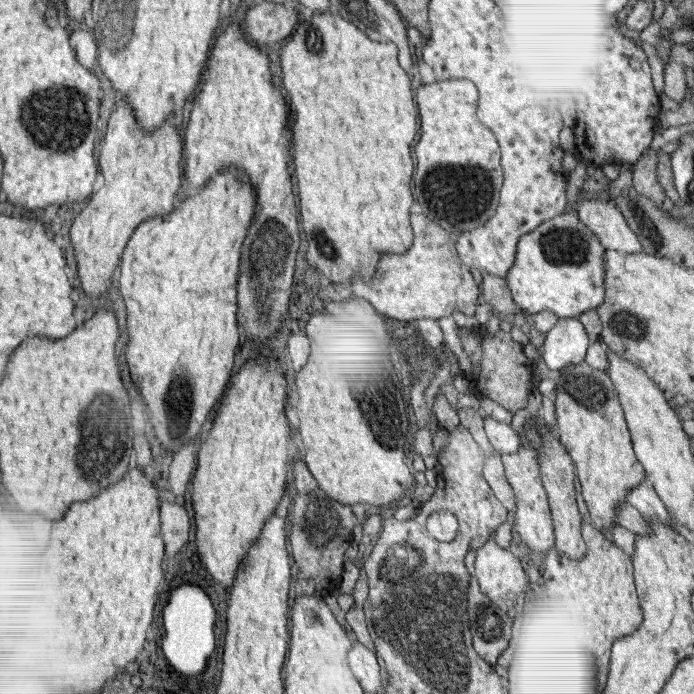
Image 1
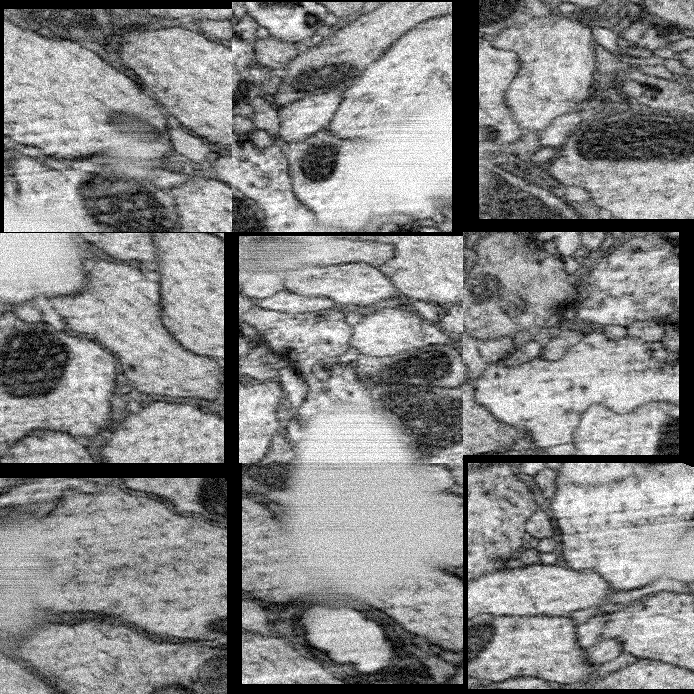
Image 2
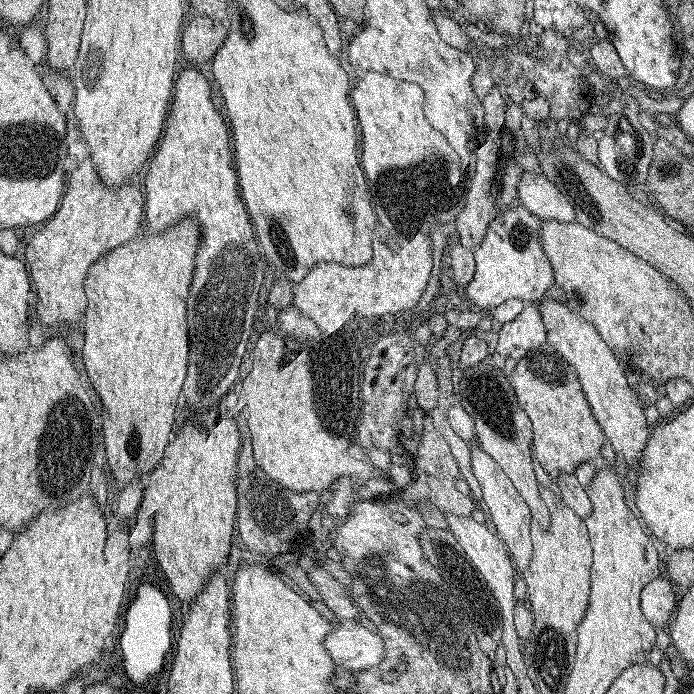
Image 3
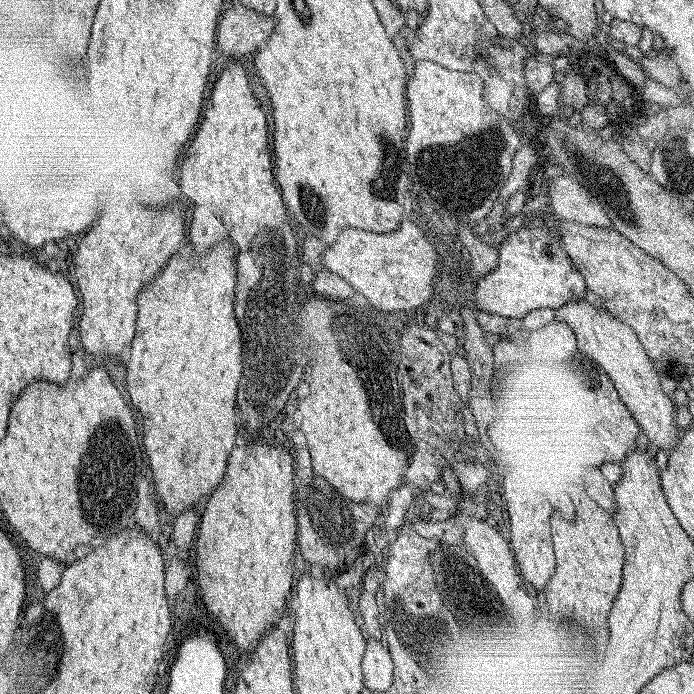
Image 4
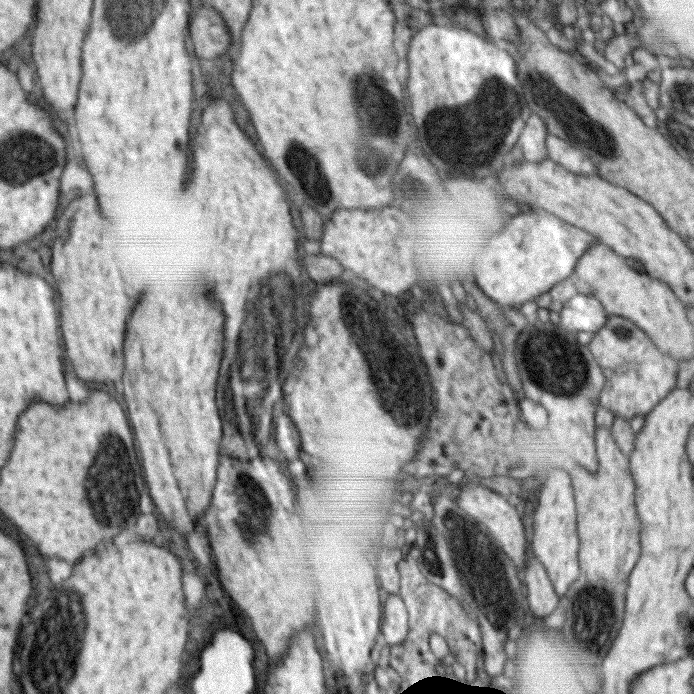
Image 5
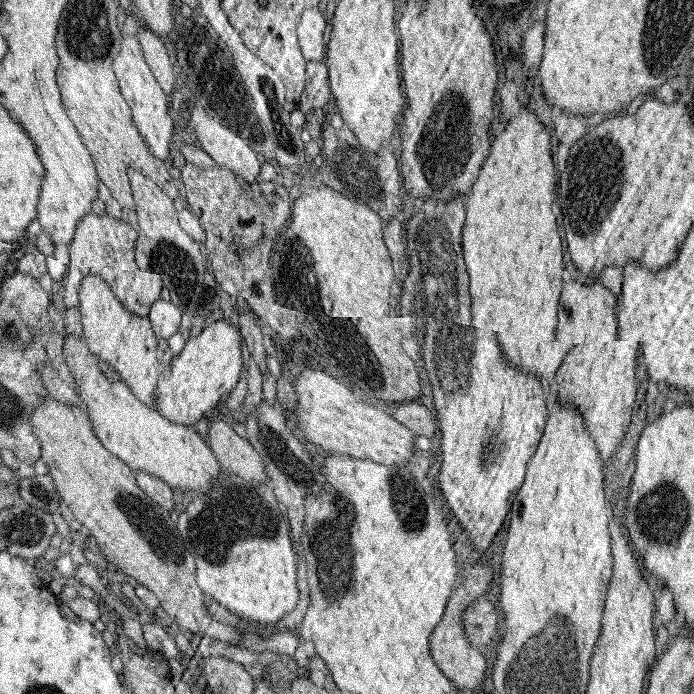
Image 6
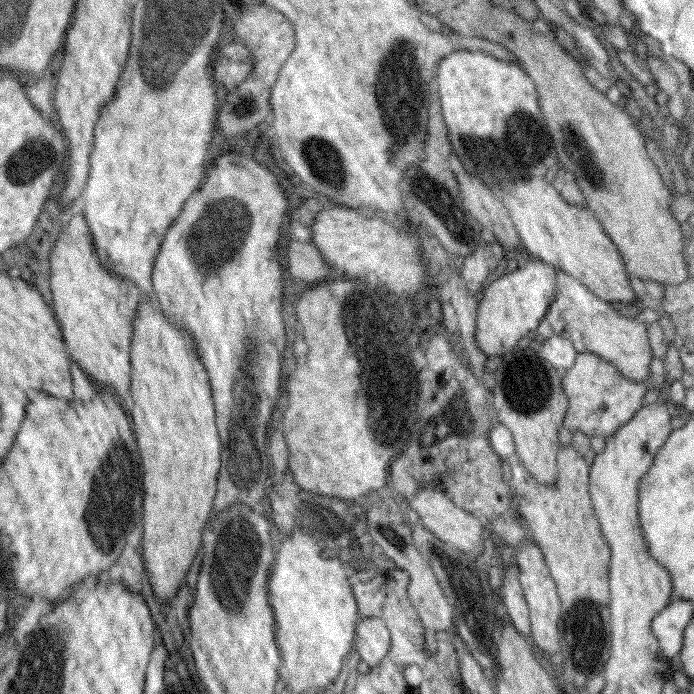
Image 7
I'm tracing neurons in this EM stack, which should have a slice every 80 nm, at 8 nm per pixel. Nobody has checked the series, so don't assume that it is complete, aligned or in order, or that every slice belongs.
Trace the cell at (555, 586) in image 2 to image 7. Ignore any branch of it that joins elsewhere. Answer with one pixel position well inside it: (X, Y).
(593, 326)

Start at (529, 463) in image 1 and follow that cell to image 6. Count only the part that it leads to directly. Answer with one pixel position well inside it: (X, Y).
(148, 102)

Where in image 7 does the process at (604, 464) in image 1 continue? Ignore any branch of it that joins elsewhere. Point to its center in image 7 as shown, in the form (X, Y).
(600, 399)

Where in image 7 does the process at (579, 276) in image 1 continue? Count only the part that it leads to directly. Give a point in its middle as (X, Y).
(516, 306)

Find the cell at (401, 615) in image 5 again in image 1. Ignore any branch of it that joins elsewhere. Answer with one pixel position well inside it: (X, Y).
(364, 664)

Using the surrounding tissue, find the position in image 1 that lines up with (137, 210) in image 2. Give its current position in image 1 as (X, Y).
(102, 458)

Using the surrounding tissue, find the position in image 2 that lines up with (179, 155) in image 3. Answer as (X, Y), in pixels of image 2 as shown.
(109, 690)

